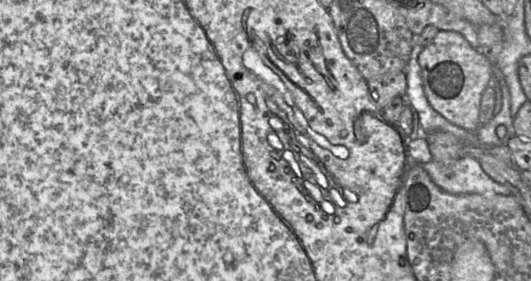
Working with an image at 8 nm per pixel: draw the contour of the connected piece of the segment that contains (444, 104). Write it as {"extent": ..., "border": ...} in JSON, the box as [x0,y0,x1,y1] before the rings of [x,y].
{"extent":[418,31,493,133],"border":[[[442,31],[418,56],[423,88],[431,107],[453,125],[476,133],[480,127],[480,106],[484,91],[493,76],[493,65],[474,49],[459,32]]]}

